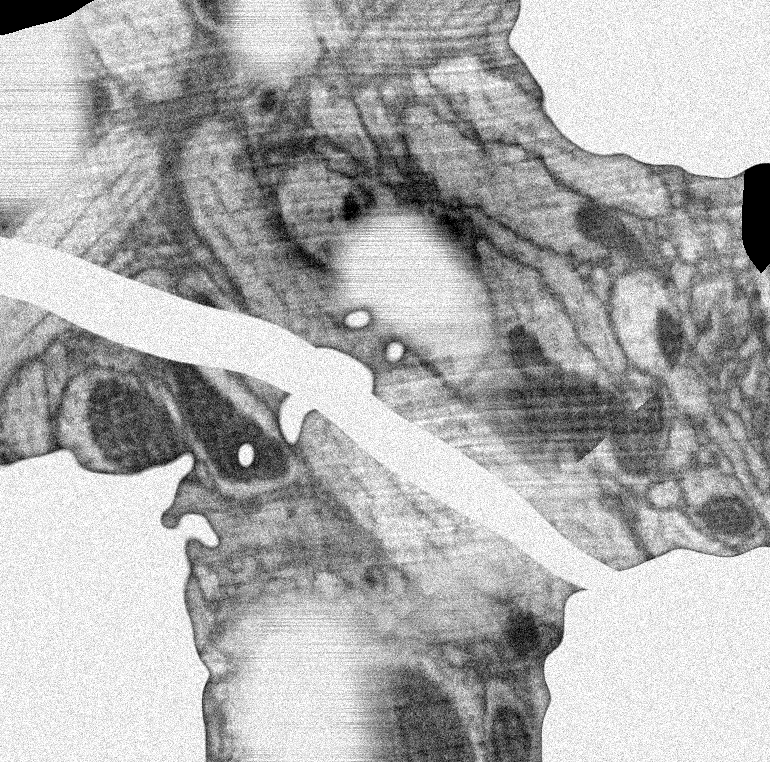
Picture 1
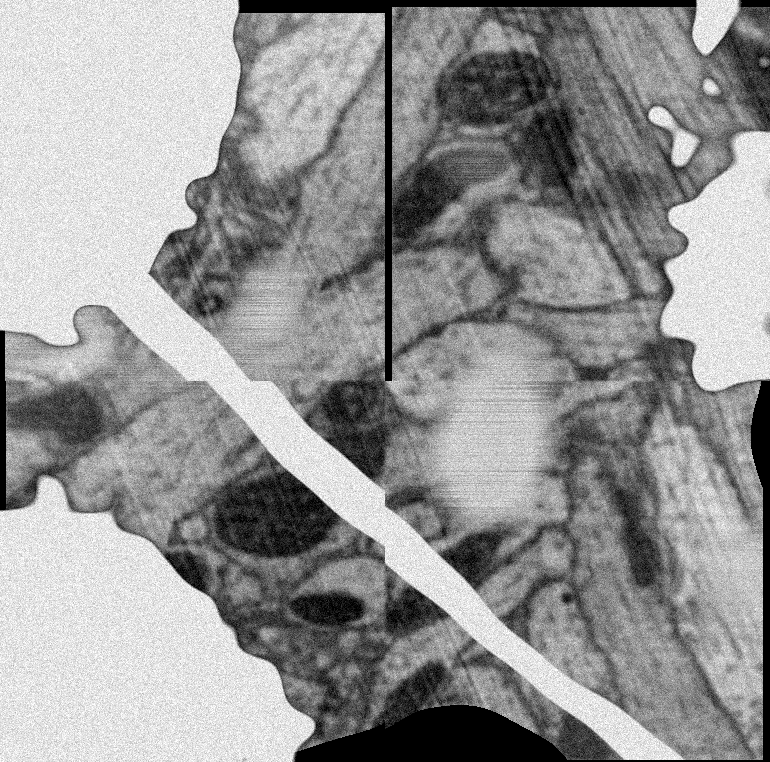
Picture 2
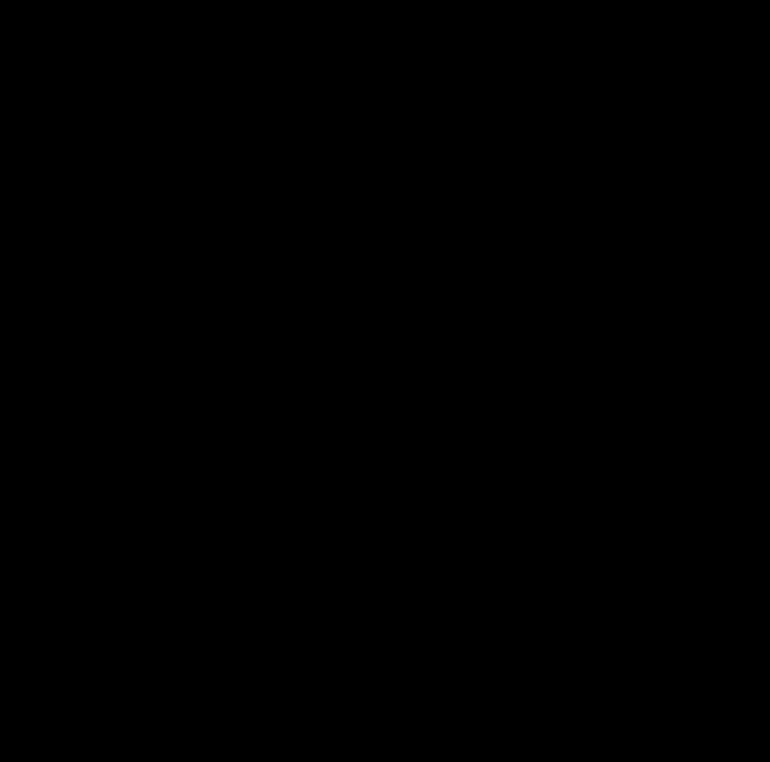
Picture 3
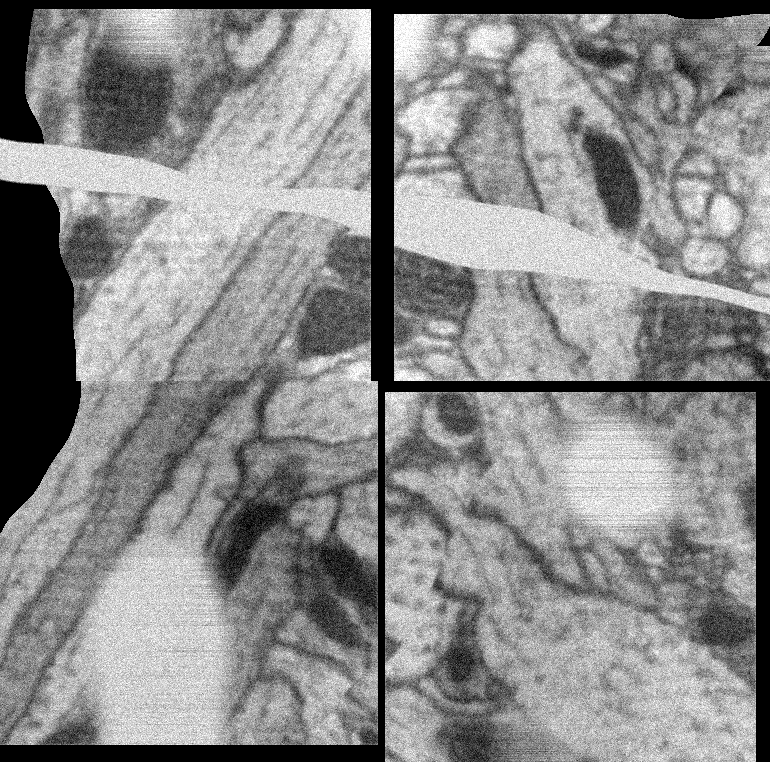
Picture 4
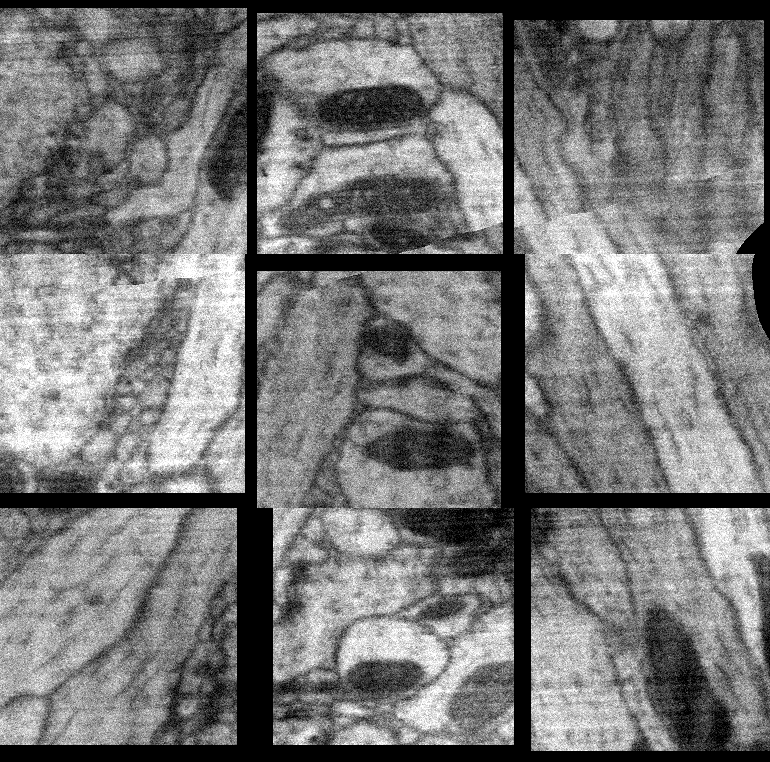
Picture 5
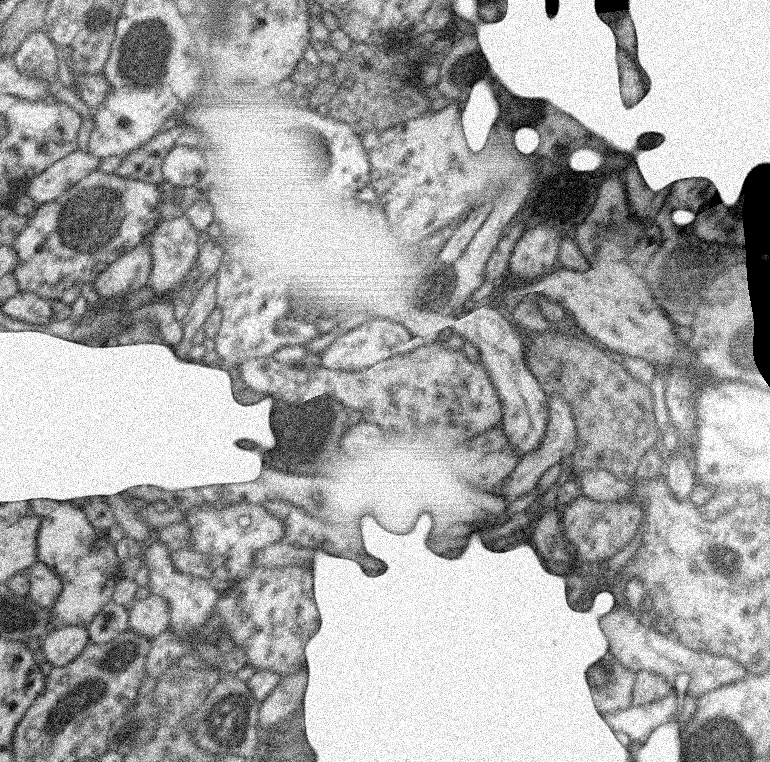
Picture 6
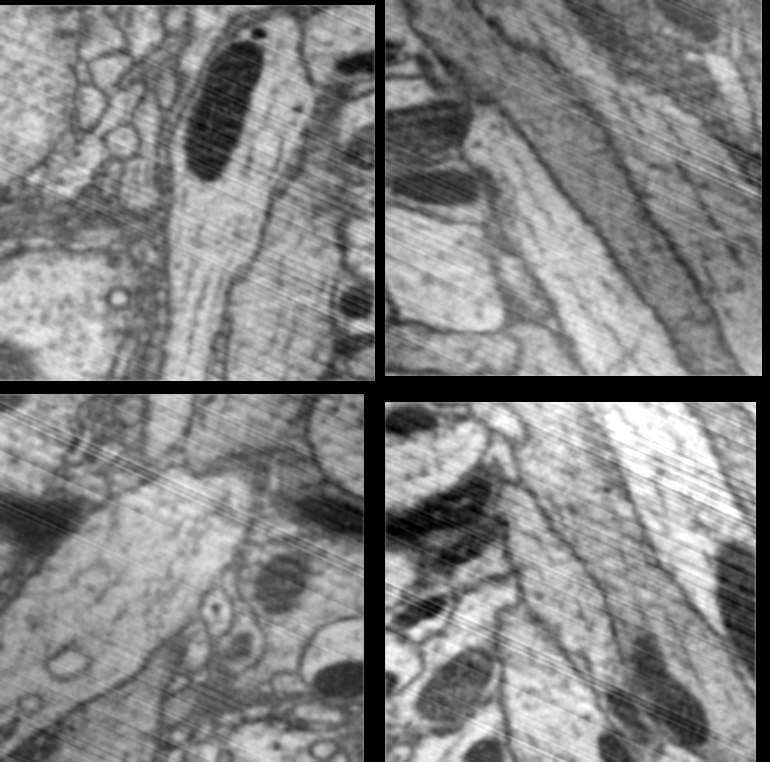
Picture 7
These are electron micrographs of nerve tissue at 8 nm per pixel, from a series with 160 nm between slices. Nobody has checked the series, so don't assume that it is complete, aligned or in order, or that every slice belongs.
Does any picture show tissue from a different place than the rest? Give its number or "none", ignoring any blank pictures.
6

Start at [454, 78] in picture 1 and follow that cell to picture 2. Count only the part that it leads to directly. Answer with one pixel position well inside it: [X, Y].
[395, 690]

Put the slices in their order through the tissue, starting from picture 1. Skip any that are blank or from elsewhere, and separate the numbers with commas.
1, 2, 4, 7, 5

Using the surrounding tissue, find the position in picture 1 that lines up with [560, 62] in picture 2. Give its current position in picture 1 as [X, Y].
[87, 382]

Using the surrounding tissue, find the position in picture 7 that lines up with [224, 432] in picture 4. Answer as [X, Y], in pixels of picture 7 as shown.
[606, 311]

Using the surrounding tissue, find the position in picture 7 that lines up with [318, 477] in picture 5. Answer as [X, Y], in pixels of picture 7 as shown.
[278, 453]

